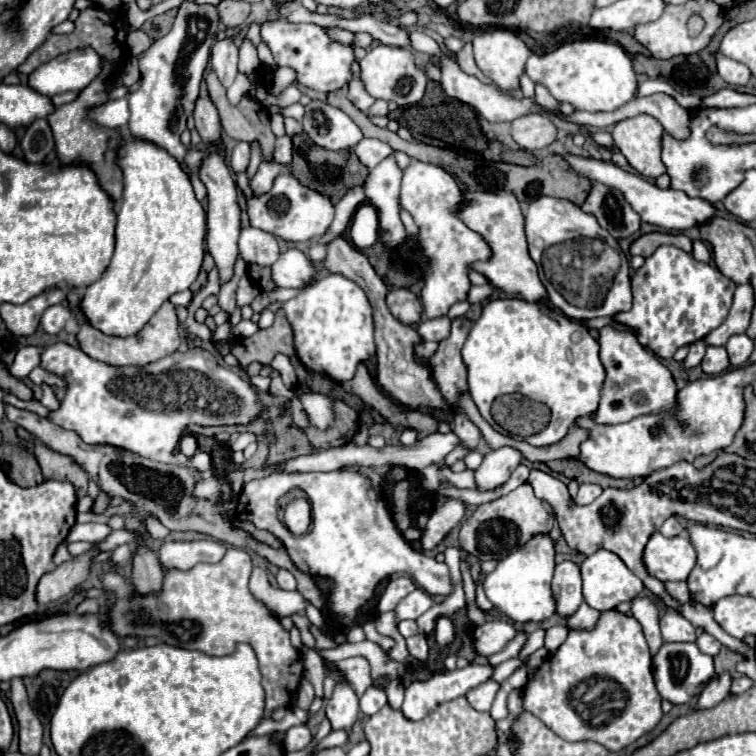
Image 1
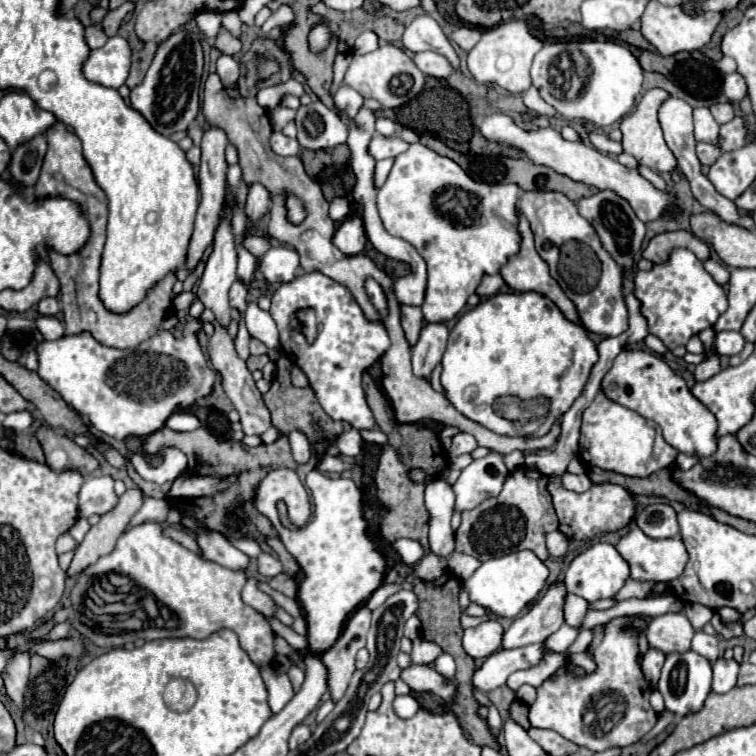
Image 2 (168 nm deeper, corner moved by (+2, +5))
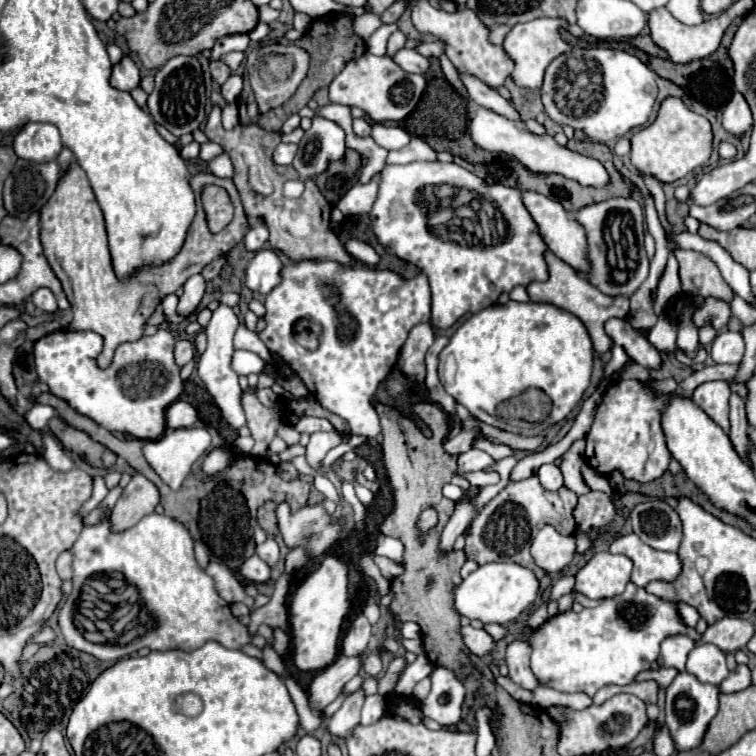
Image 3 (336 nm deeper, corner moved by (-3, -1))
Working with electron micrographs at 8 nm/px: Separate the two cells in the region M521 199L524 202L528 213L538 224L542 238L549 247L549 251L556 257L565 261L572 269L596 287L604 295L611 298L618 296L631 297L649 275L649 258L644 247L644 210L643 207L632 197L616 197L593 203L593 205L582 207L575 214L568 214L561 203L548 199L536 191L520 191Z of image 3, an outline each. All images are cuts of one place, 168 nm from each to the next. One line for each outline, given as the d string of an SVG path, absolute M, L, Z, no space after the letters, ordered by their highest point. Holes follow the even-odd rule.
M521 190L520 195L528 213L530 213L534 222L538 224L541 236L547 243L549 251L565 261L576 272L587 272L586 232L584 232L582 225L576 219L573 219L573 216L568 214L558 201L548 199L548 197L536 191Z
M616 197L582 207L572 216L582 225L584 232L586 232L588 268L587 272L579 272L579 274L586 282L596 287L604 295L608 295L611 298L617 298L618 296L631 297L649 275L649 258L644 247L646 226L644 224L643 207L632 197Z

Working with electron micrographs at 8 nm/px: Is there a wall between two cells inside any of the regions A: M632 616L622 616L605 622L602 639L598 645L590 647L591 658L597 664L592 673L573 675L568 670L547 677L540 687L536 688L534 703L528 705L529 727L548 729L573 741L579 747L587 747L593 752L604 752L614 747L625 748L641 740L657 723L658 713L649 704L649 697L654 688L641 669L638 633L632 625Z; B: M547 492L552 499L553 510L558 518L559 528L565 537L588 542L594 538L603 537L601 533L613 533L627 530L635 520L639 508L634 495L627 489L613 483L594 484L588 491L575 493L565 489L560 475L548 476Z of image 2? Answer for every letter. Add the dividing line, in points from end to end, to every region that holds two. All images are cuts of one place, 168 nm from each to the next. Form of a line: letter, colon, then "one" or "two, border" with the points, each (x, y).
A: one
B: one

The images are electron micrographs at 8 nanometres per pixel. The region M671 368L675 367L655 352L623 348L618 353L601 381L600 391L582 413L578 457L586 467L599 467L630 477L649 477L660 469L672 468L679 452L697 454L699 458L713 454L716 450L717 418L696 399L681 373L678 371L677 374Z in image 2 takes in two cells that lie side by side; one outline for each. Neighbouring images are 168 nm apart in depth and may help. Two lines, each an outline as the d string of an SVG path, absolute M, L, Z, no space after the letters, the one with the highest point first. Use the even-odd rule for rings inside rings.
M623 348L611 369L605 373L600 390L610 401L657 423L665 441L680 453L697 454L699 458L713 454L716 450L717 418L696 399L681 373L678 371L677 374L671 368L675 367L655 352Z
M602 390L582 413L578 457L586 467L599 467L630 477L649 477L660 469L672 468L679 452L665 441L657 423L610 401Z

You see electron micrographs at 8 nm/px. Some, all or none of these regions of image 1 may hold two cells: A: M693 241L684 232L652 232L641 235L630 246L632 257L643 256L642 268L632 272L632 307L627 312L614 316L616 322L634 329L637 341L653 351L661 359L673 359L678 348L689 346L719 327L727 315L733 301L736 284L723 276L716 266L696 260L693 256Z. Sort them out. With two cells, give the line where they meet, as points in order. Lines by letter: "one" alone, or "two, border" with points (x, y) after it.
A: two, border (691, 254), (678, 246), (663, 244), (645, 259)

